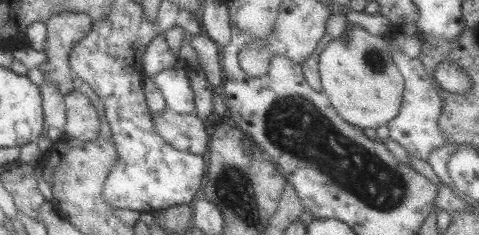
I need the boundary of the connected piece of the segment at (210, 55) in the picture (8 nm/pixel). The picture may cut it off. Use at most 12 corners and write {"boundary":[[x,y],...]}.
{"boundary":[[192,35],[196,65],[214,90],[223,84],[219,45]]}

